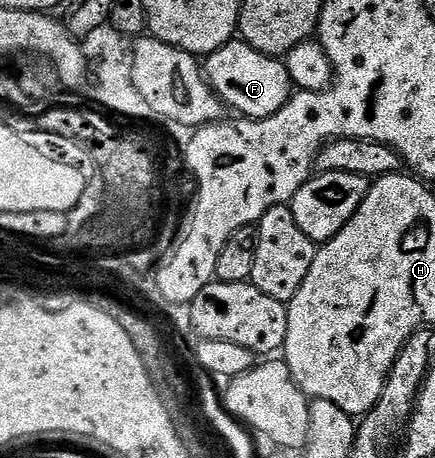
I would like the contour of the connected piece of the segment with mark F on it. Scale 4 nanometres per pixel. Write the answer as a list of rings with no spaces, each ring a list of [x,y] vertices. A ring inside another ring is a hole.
[[[232,38],[227,44],[222,44],[216,52],[210,53],[205,60],[205,75],[208,84],[223,101],[228,109],[231,108],[232,113],[238,114],[240,117],[248,120],[264,120],[273,114],[277,114],[277,110],[281,110],[293,99],[293,85],[289,78],[289,70],[286,63],[282,59],[274,56],[266,56],[257,50],[253,50],[253,46],[249,46],[241,38]]]

